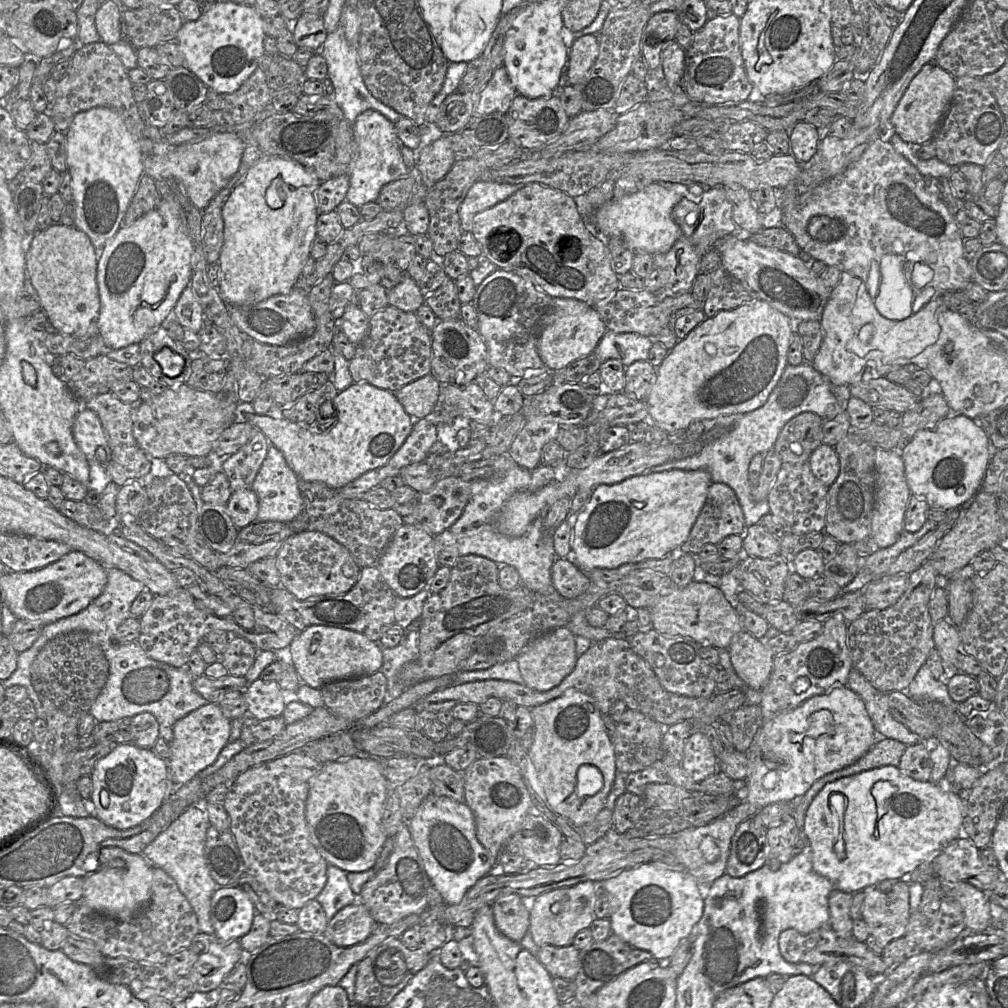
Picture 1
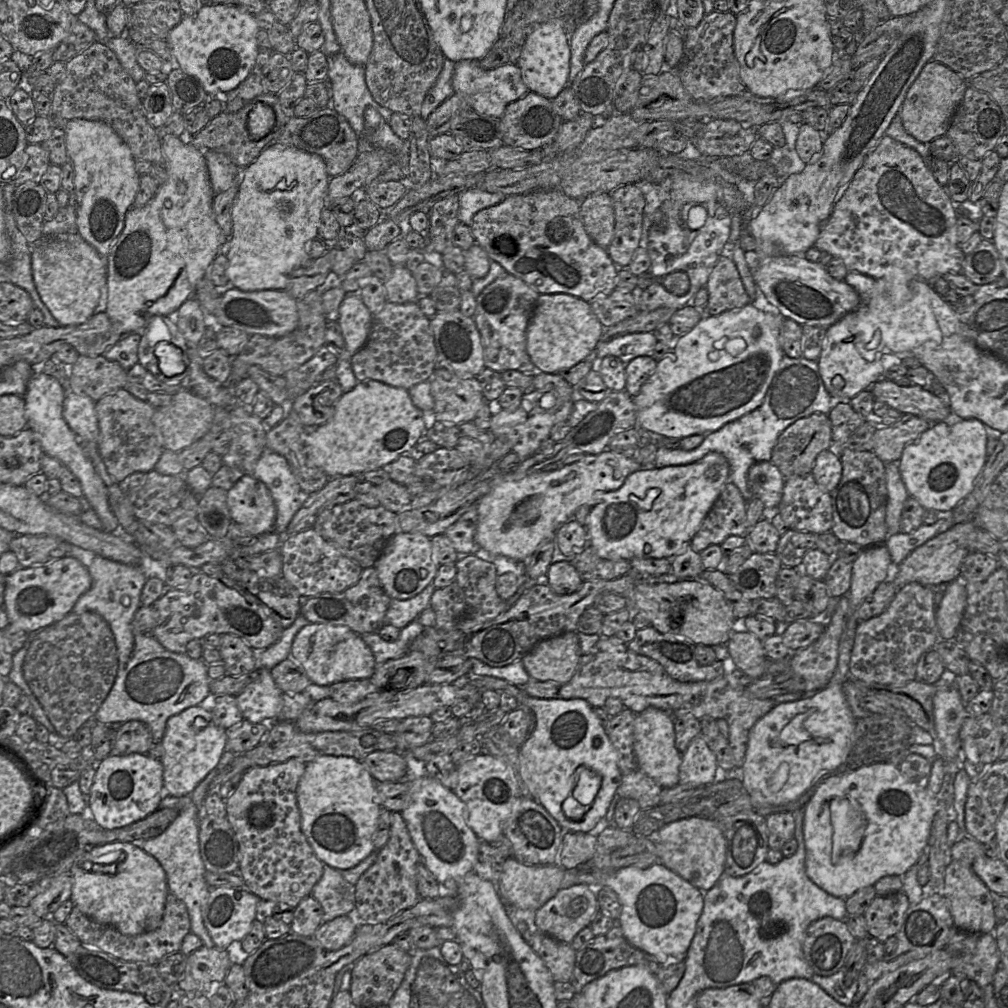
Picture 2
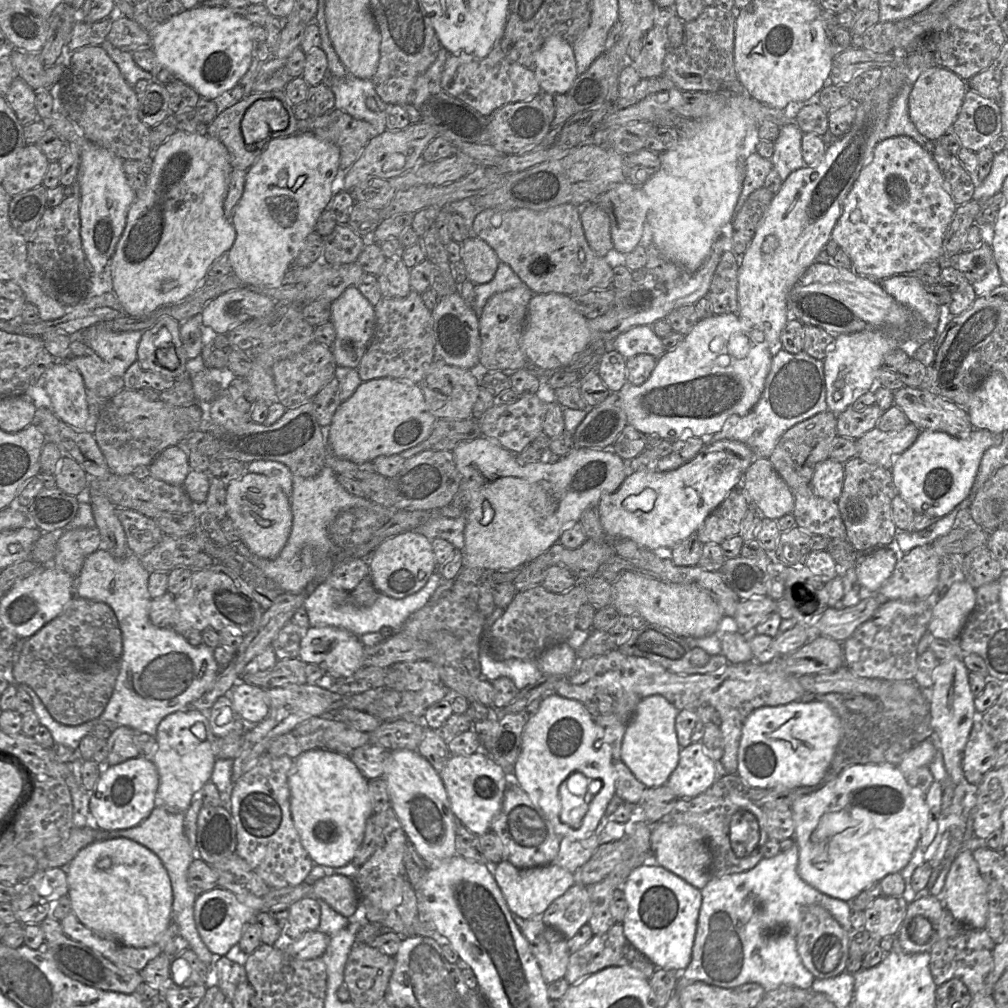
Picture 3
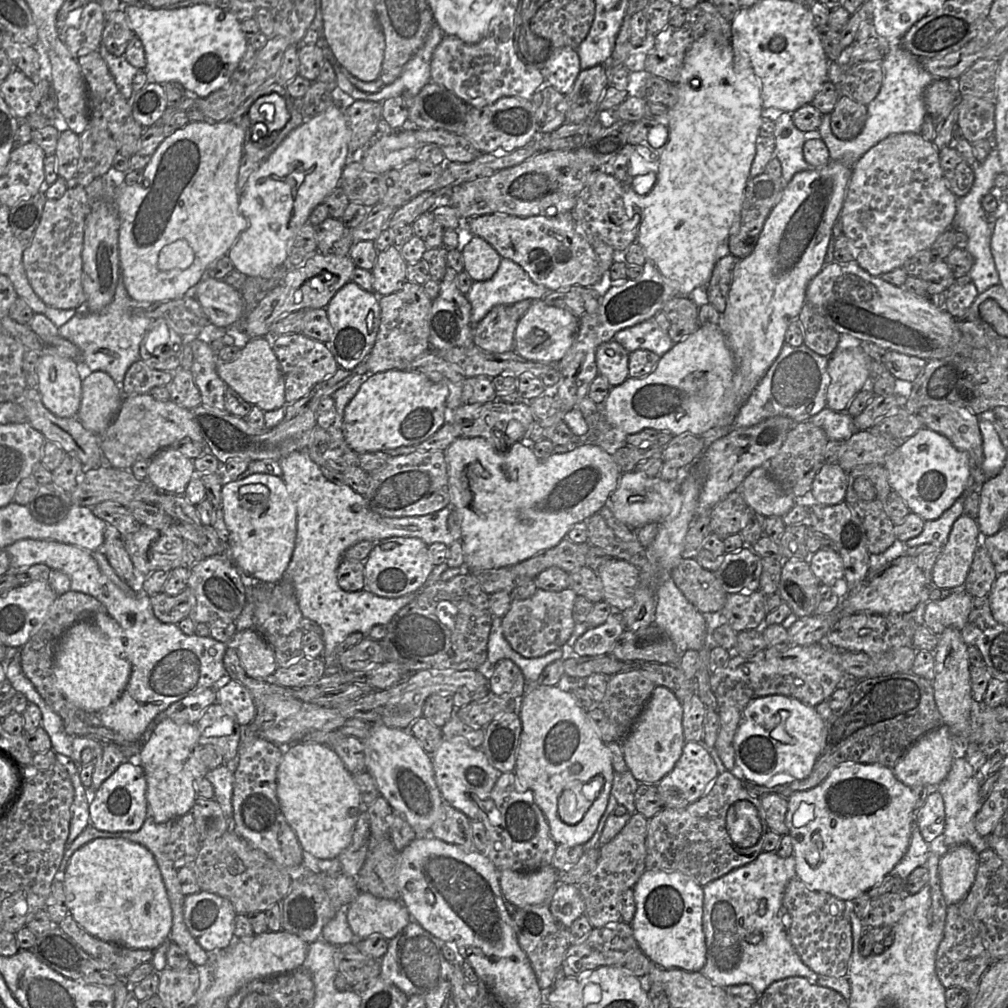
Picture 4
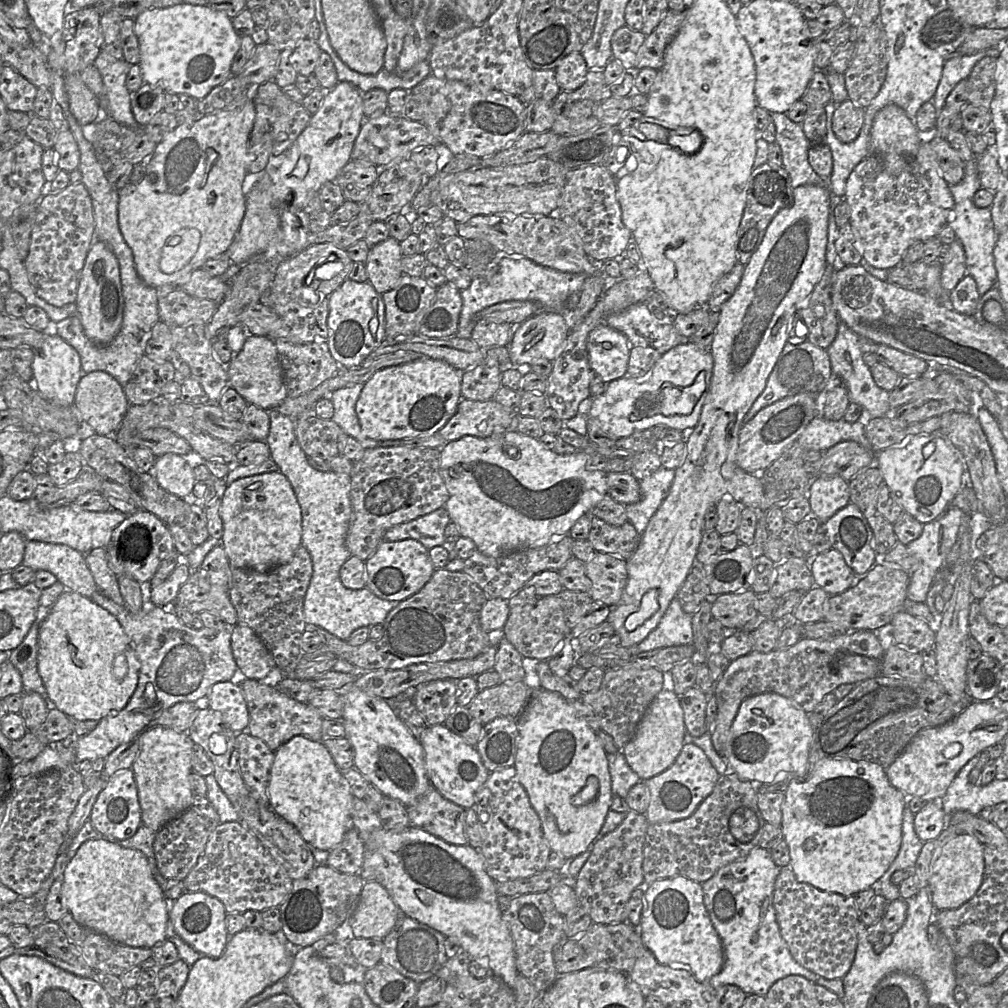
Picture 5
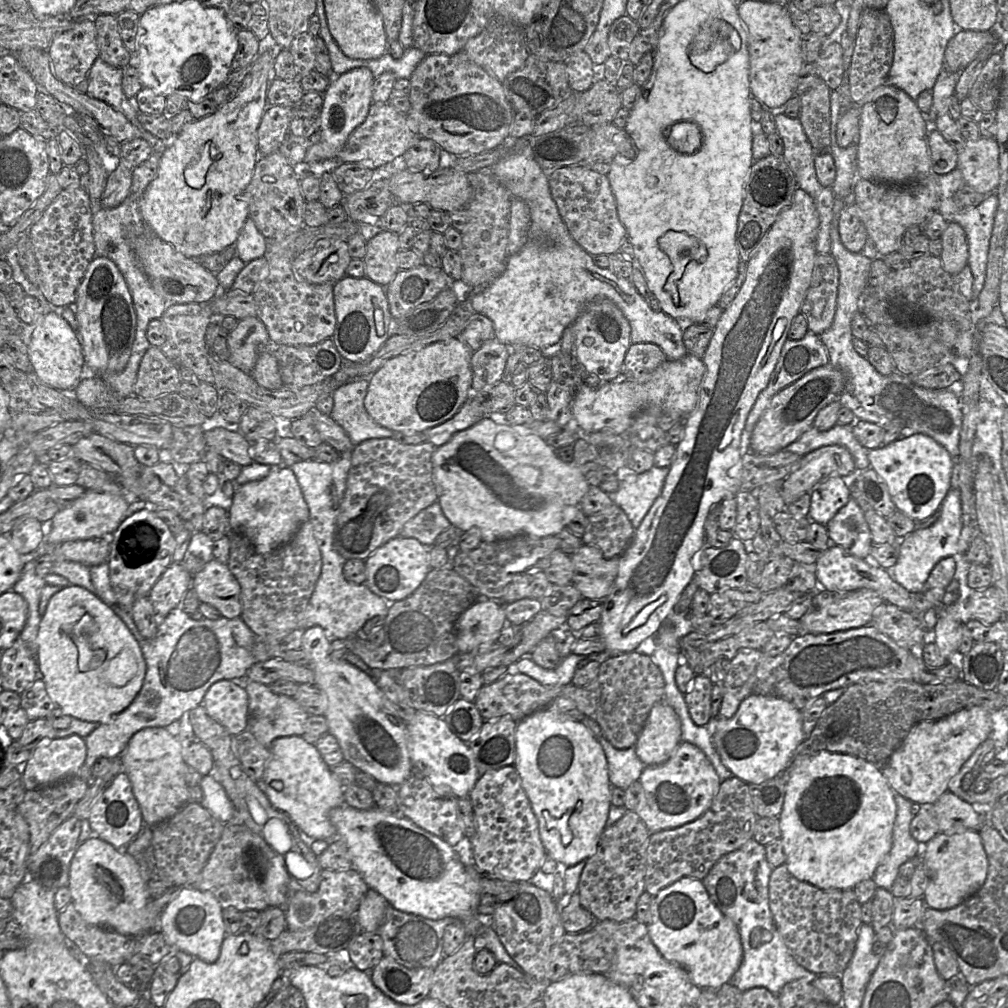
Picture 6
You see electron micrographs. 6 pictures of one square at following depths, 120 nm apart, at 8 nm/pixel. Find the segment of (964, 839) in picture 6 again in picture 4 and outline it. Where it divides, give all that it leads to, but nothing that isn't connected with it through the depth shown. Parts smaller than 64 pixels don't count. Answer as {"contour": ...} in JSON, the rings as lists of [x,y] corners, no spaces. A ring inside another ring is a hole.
{"contour":[[[967,844],[950,848],[939,861],[941,891],[947,905],[960,904],[974,884],[979,854]]]}

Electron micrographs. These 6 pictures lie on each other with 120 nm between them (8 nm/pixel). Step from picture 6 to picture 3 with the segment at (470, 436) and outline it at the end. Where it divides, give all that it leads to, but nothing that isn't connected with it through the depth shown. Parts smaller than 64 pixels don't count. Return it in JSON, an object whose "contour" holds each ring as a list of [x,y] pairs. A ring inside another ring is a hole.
{"contour":[[[480,436],[473,440],[459,442],[452,450],[458,472],[460,474],[460,491],[465,499],[465,546],[463,549],[463,568],[481,568],[489,571],[510,571],[534,561],[545,553],[552,545],[559,542],[562,531],[571,523],[578,522],[582,514],[589,509],[596,509],[603,494],[613,493],[618,490],[626,477],[630,474],[628,463],[620,458],[612,449],[575,448],[570,454],[561,457],[555,463],[547,463],[538,460],[527,465],[520,465],[516,461],[516,455],[501,447],[494,438]]]}

